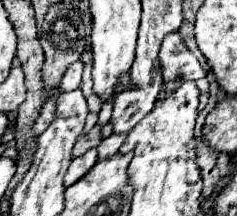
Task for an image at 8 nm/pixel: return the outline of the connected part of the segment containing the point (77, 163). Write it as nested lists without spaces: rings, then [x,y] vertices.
[[[89,149],[85,155],[81,157],[75,157],[67,169],[67,175],[63,179],[63,185],[65,187],[71,187],[73,183],[77,183],[93,165],[97,163],[97,151],[95,149]]]

